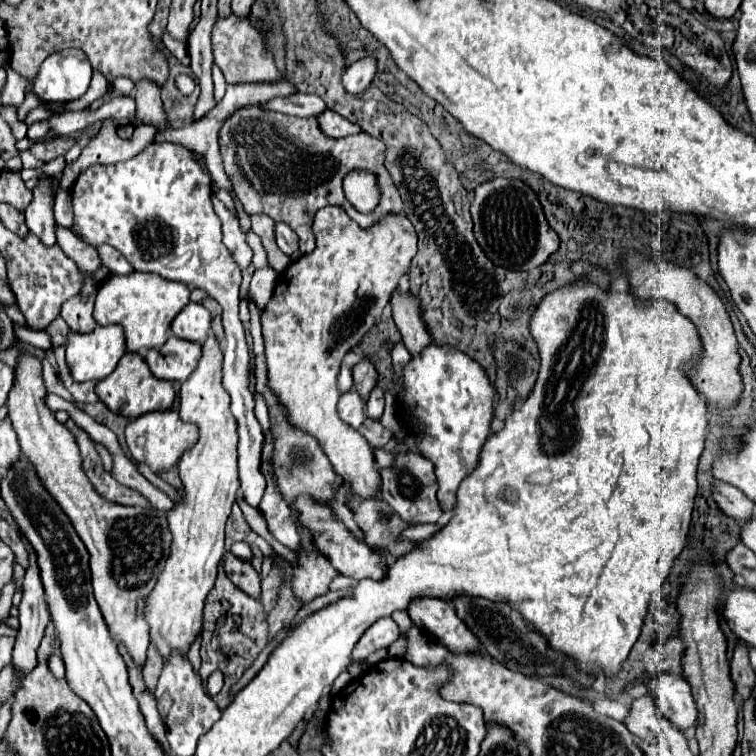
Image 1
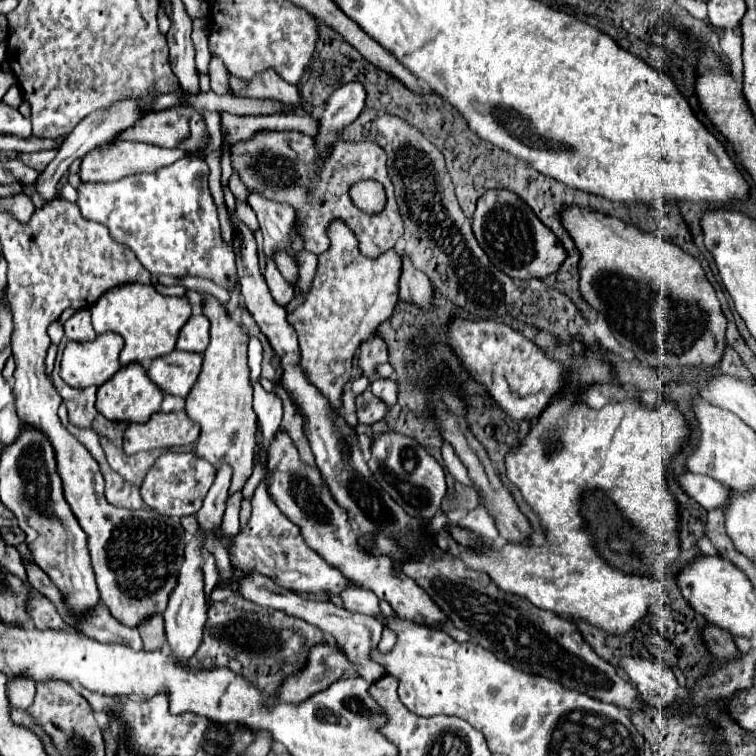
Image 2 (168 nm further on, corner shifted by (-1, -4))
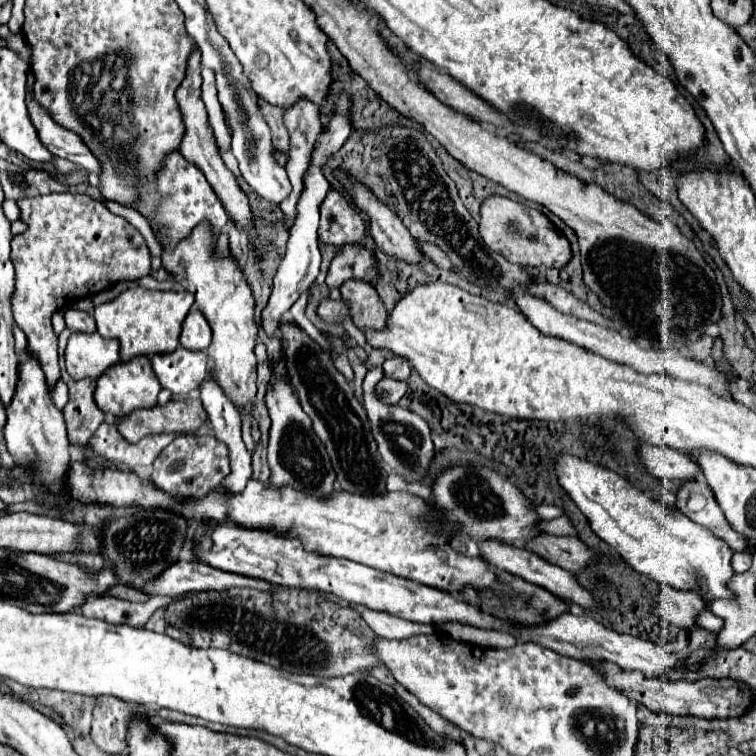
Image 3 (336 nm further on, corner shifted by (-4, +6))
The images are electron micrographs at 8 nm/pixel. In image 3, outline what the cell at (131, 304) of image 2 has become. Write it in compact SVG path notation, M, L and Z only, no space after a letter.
M132 283L116 299L98 305L94 309L94 319L102 337L114 337L120 341L120 359L130 361L136 355L174 351L178 347L182 321L192 303L194 295L188 291L152 291Z

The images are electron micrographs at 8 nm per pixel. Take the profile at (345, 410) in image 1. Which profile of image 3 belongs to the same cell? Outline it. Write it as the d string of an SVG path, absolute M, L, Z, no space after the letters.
M384 377L378 383L378 395L382 397L384 403L398 405L398 401L402 399L402 395L406 393L406 387L408 387L408 383L404 383L404 381L394 381L394 379L386 379Z

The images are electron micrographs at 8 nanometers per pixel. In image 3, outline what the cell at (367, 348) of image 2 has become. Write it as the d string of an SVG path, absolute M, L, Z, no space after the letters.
M348 279L342 283L340 291L342 299L350 305L350 317L358 329L380 331L386 327L388 313L372 285Z

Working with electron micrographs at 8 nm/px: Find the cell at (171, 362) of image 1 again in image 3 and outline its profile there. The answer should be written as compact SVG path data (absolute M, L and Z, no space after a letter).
M178 347L172 353L158 353L150 361L160 385L176 397L200 387L208 371L206 353L184 347Z

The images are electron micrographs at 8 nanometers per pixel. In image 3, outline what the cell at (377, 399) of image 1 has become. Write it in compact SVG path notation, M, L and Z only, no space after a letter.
M396 357L396 359L388 359L384 361L382 365L384 369L384 377L390 377L390 379L396 379L396 381L408 381L410 377L410 363L402 357Z

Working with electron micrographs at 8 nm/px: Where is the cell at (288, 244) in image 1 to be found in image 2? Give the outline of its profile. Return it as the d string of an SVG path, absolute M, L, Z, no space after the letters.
M249 193L247 197L249 207L257 213L259 227L265 237L265 257L269 259L273 249L289 249L291 239L291 225L295 221L295 209L287 203L271 203L261 195Z

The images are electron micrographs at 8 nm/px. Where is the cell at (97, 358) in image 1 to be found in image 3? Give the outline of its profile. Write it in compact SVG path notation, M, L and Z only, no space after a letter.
M72 333L64 351L64 359L66 359L66 371L70 373L70 377L74 379L98 379L108 367L120 363L120 341L118 339L104 339L100 333Z

